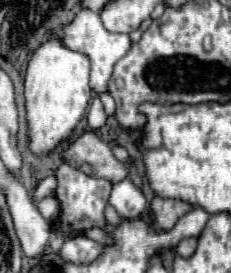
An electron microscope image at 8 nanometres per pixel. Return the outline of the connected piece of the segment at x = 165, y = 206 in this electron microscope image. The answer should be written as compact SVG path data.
M158 196L150 202L150 208L158 230L172 230L178 218L182 218L186 212L192 210L192 206L182 200L170 200L170 198L158 198Z

